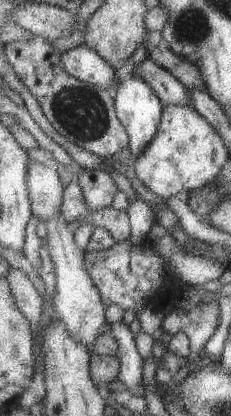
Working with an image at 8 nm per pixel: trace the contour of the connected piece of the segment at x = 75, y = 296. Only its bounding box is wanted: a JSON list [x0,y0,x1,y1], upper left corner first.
[27,161,107,349]

